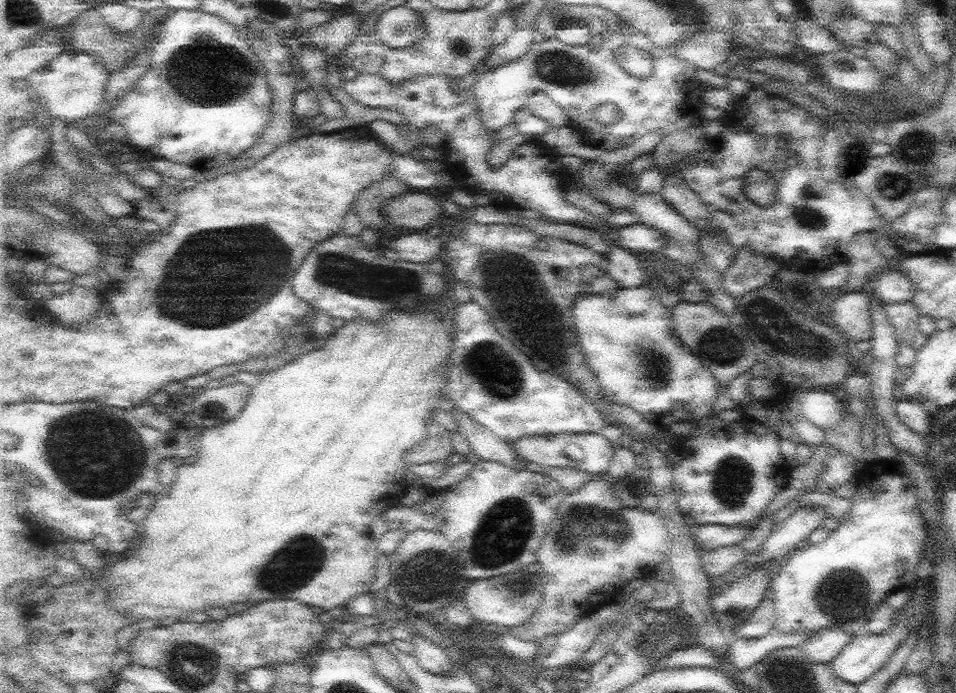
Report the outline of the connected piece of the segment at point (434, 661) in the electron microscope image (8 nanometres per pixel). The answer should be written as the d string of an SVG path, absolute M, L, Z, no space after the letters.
M420 634L412 635L410 642L414 644L415 663L420 664L423 669L436 674L451 671L452 662L444 648Z

